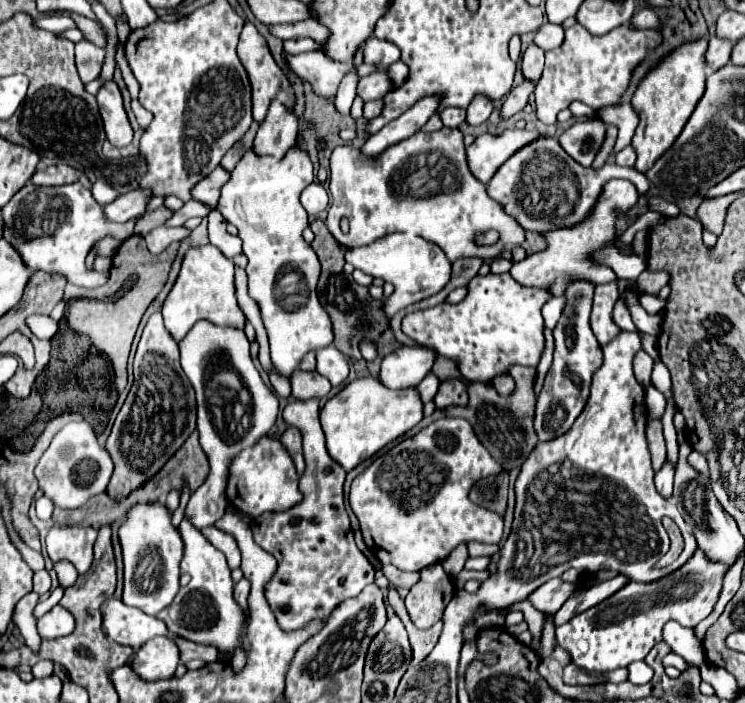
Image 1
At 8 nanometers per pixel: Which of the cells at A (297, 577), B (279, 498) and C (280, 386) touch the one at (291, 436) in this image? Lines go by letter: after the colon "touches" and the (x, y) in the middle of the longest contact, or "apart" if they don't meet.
A: touches (301, 446)
B: touches (289, 457)
C: apart

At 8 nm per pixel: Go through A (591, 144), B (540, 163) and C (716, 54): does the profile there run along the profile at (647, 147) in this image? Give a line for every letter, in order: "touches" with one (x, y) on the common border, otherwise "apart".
A: apart
B: touches (638, 170)
C: touches (704, 54)

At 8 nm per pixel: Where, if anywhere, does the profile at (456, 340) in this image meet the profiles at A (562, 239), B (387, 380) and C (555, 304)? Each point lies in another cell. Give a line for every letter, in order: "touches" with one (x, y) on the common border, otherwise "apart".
A: touches (530, 286)
B: touches (429, 348)
C: touches (541, 312)

